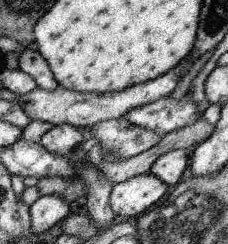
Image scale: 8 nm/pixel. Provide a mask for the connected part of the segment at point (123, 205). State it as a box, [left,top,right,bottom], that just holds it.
[108,173,169,218]

